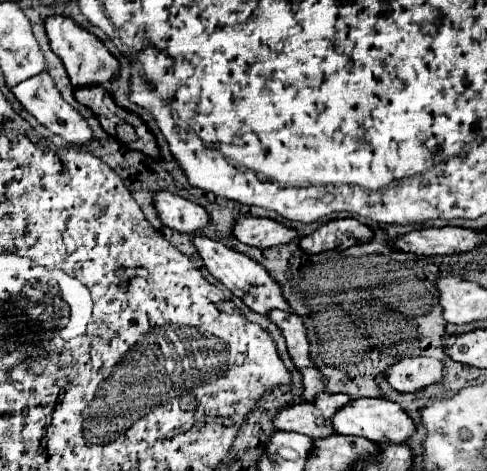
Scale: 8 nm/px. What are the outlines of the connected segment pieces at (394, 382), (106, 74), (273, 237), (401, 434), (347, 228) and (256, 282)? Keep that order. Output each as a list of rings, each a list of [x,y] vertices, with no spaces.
[[[403,358],[387,370],[389,384],[399,392],[419,392],[445,380],[445,366],[437,358]]]
[[[51,16],[45,20],[45,30],[51,42],[51,50],[63,60],[75,88],[83,86],[107,86],[119,74],[119,60],[103,46],[99,38],[83,30],[77,22],[65,16]]]
[[[237,218],[235,238],[243,244],[257,248],[273,248],[279,244],[299,242],[301,236],[295,228],[287,228],[271,218]]]
[[[353,398],[349,406],[333,416],[333,428],[337,434],[363,436],[377,444],[403,444],[417,432],[411,416],[397,402],[385,398]]]
[[[331,220],[323,224],[313,234],[305,236],[299,246],[309,254],[319,254],[327,250],[347,250],[357,244],[373,240],[373,230],[357,220]]]
[[[197,236],[193,238],[193,244],[197,246],[203,262],[205,262],[205,268],[219,280],[223,282],[235,296],[239,296],[251,310],[259,312],[259,314],[269,314],[271,310],[285,310],[285,312],[293,312],[293,308],[289,306],[289,302],[285,300],[283,296],[283,286],[259,264],[255,262],[253,258],[241,254],[241,252],[235,252],[231,248],[227,248],[225,244],[221,242],[215,242],[207,236]]]

